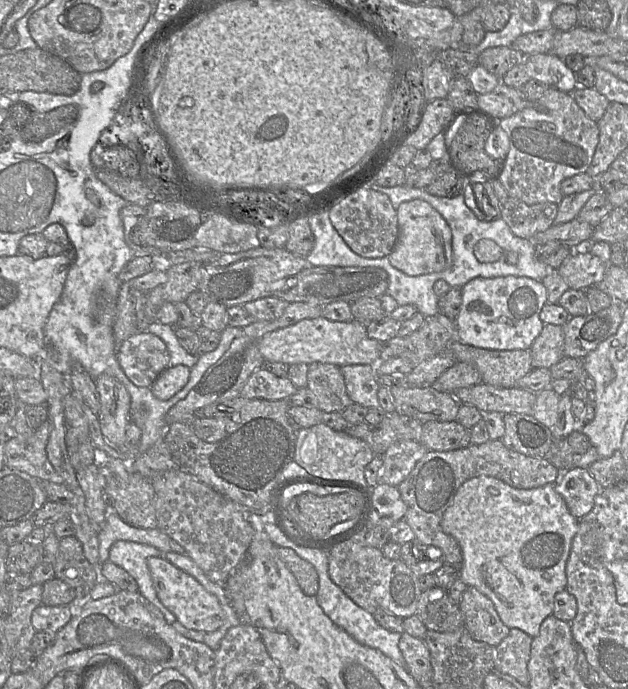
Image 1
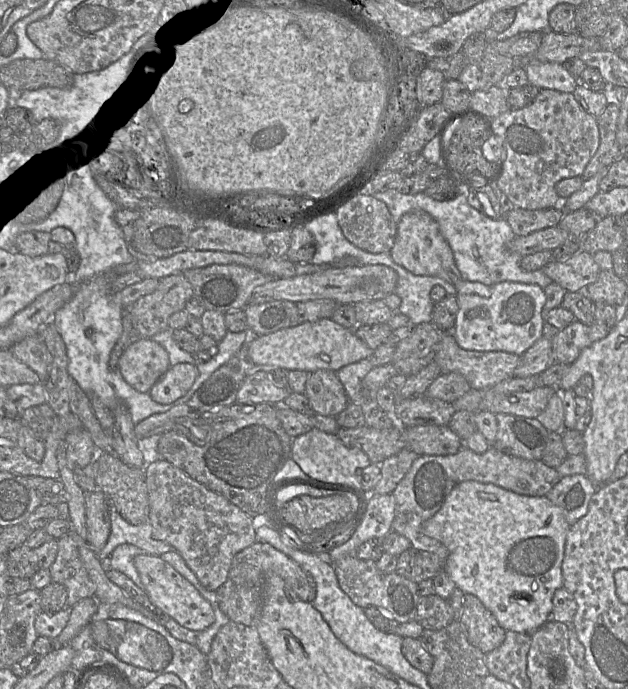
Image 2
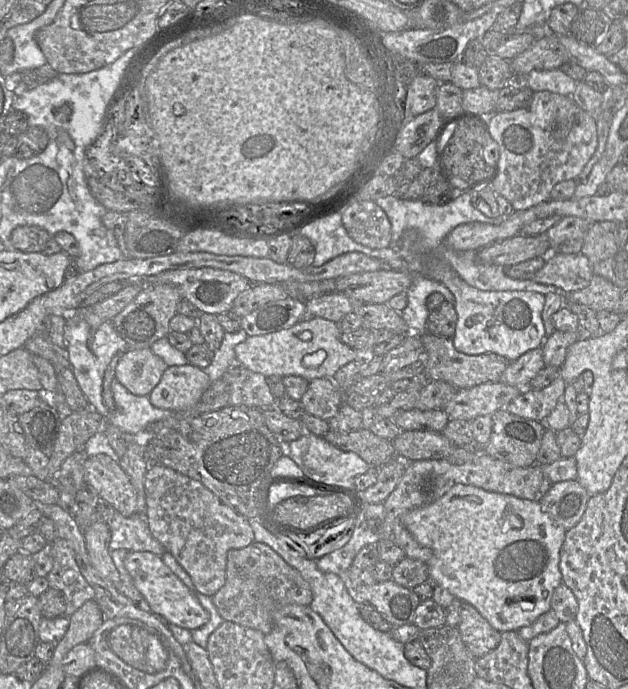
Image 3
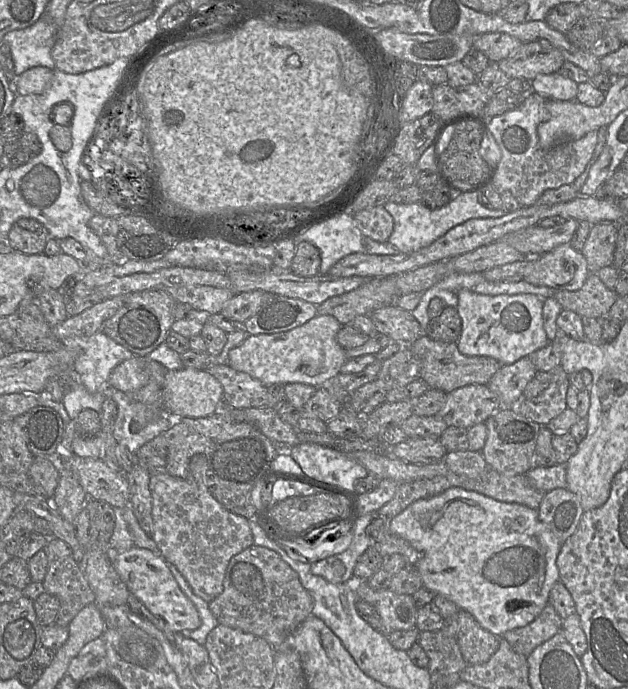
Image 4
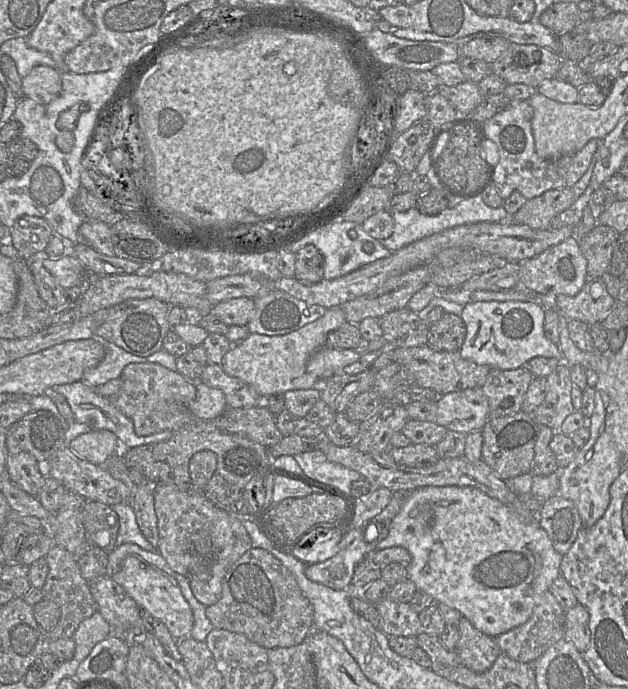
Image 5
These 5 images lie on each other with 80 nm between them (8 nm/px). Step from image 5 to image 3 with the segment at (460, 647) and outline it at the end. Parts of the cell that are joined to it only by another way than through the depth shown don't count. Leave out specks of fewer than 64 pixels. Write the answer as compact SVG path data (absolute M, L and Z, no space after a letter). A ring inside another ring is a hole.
M462 602L457 628L464 644L476 659L495 649L501 640L501 633L466 602Z

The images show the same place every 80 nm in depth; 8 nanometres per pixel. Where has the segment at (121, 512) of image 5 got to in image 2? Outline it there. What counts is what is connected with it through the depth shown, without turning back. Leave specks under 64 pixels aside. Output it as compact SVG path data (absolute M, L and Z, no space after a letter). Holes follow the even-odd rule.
M108 499L106 501L110 518L110 535L103 549L97 554L106 572L110 569L109 558L114 549L121 544L132 544L144 550L146 554L154 556L176 551L169 543L157 538L150 523L130 524L122 518Z

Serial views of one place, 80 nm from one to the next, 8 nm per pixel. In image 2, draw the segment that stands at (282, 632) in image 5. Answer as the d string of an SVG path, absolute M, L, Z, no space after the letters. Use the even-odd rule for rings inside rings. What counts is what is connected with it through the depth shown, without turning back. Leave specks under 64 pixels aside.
M255 542L234 556L227 580L216 591L221 611L233 622L255 626L263 605L267 575L273 573L284 580L293 599L310 603L314 601L317 586L312 575L272 545Z

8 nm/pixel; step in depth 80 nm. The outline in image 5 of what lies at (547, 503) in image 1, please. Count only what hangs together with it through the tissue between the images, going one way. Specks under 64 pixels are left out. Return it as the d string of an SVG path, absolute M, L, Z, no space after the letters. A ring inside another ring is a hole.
M426 486L412 491L401 510L392 519L387 537L377 544L376 550L390 547L403 547L410 553L411 561L406 565L406 575L415 584L417 590L429 594L437 603L444 603L458 610L461 616L466 618L476 629L493 638L526 623L531 617L535 606L540 601L540 597L550 589L553 581L561 575L560 564L562 555L554 549L548 534L540 526L538 515L537 520L521 519L510 507L487 496L484 492L474 487Z

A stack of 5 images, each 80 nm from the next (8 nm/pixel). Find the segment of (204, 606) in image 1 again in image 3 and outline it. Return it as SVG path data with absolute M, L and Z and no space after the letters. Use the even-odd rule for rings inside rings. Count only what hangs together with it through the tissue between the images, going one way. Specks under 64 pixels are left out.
M129 552L124 559L124 566L133 585L144 596L152 611L163 616L169 623L193 630L204 626L209 621L208 611L160 556L151 552Z

